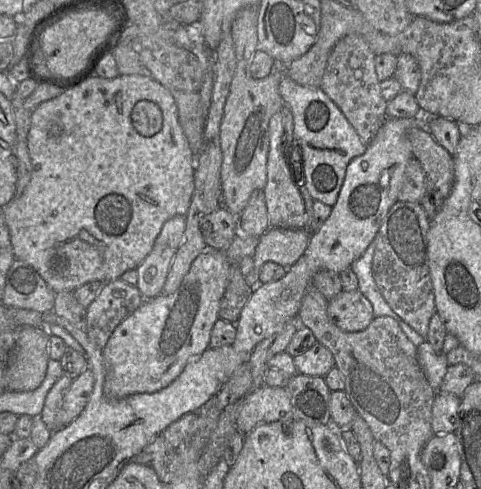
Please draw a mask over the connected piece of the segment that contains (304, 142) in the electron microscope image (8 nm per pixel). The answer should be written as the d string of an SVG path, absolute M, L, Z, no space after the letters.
M284 74L279 84L279 93L284 105L288 106L293 114L293 134L295 144L301 150L306 188L314 200L332 207L335 205L343 185L348 164L355 157L362 155L366 151L367 145L361 141L339 107L320 87L300 85Z

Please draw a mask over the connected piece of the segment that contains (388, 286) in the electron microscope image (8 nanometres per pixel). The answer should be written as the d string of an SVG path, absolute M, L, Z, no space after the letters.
M395 202L384 217L375 237L372 275L390 308L419 335L426 338L431 317L436 313L435 295L427 255L430 219L419 203Z

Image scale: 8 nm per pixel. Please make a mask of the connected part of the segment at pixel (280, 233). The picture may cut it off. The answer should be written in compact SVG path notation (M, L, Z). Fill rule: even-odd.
M269 228L259 238L252 257L253 269L245 276L246 283L252 288L260 284L260 269L266 262L275 262L286 268L295 264L305 252L310 234L308 229Z

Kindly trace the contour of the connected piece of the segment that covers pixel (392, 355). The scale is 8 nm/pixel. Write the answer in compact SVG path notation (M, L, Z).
M310 285L302 299L298 313L300 326L309 328L318 343L325 346L333 355L335 367L344 379L344 392L351 404L367 425L374 439L390 451L389 471L401 469L408 456L420 456L422 449L434 435L431 426L432 406L437 394L427 381L417 356L417 347L407 338L399 324L391 317L374 317L370 325L361 332L344 332L328 317L328 300Z

